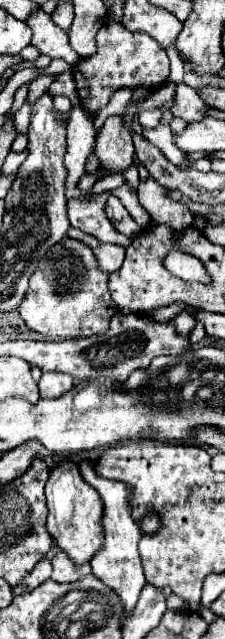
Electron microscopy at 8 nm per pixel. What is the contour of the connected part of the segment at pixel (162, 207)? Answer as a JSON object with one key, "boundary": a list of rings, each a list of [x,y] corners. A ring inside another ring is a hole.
{"boundary":[[[151,177],[139,183],[139,203],[151,215],[153,223],[167,223],[175,231],[193,225],[193,213],[181,201],[167,197],[167,189],[157,185]]]}

